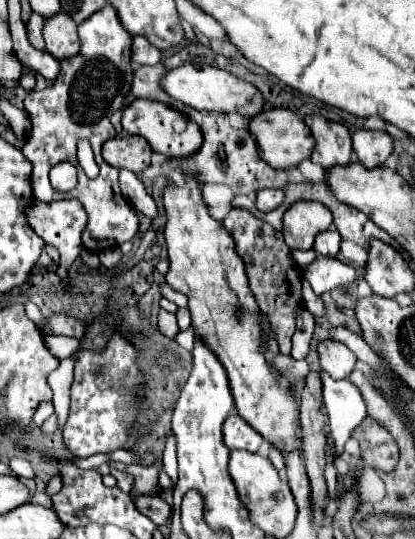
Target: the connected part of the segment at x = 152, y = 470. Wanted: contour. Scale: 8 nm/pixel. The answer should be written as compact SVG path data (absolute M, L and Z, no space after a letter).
M109 462L109 464L119 468L119 470L127 470L129 474L135 476L131 496L135 496L135 494L155 494L157 492L157 476L161 472L161 464L155 464L155 466L125 465L119 464L119 462Z

